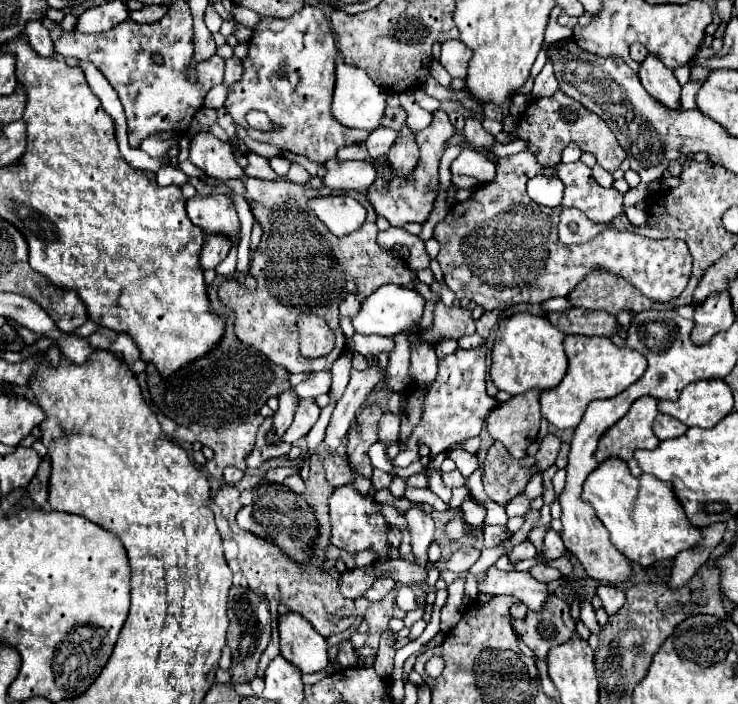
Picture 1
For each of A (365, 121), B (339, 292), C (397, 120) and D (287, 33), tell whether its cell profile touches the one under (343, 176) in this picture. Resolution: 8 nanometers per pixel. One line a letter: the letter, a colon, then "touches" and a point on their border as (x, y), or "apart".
A: apart
B: touches (344, 190)
C: apart
D: touches (328, 159)

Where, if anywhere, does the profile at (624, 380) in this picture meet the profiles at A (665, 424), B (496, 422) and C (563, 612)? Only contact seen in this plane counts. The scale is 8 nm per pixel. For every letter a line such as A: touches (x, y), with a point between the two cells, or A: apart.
A: apart
B: touches (539, 404)
C: apart

